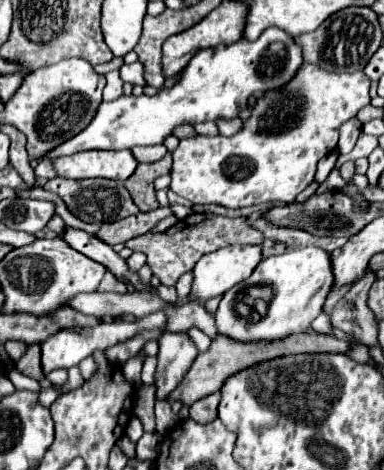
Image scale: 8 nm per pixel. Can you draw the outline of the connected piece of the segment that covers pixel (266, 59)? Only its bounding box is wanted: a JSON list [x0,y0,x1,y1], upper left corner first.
[42,27,302,159]

